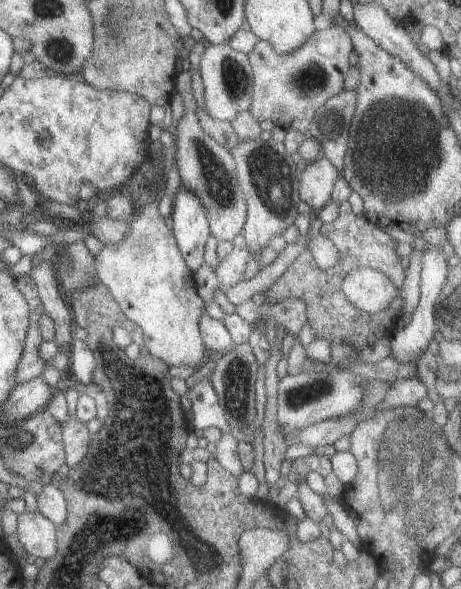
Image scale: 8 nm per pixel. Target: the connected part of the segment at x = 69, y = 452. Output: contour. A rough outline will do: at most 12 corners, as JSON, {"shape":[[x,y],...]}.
{"shape":[[66,416],[60,422],[68,468],[84,458],[91,433],[84,422]]}

